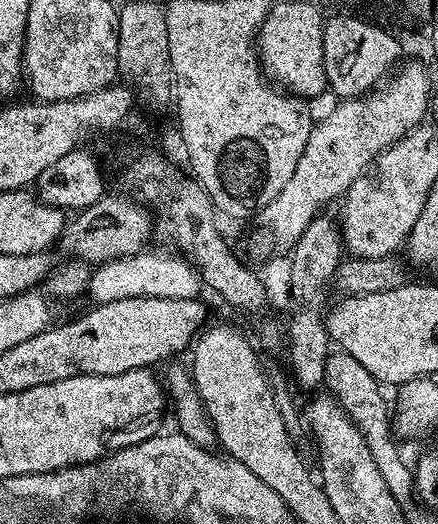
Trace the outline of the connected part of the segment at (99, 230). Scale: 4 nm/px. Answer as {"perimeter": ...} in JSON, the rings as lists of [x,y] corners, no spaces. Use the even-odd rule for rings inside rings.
{"perimeter":[[[104,196],[96,204],[71,217],[60,239],[63,252],[66,256],[73,256],[89,264],[111,262],[143,253],[147,249],[146,241],[150,238],[151,215],[145,205],[134,202],[126,198]]]}

